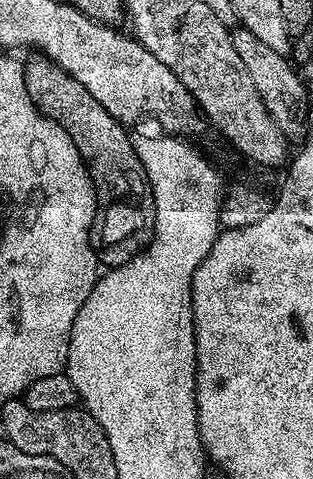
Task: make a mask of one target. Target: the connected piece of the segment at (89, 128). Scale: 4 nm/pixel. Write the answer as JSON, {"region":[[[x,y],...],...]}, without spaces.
{"region":[[[36,53],[33,56],[32,60],[24,63],[26,89],[40,113],[48,119],[53,119],[58,125],[62,125],[62,129],[66,129],[66,133],[70,133],[78,153],[84,158],[89,175],[92,176],[92,184],[96,190],[96,220],[92,222],[92,248],[96,251],[97,260],[108,269],[122,265],[151,243],[156,230],[156,206],[152,186],[148,184],[148,174],[136,152],[136,146],[132,143],[132,135],[125,124],[106,113],[106,109],[102,109],[102,105],[73,75],[67,75],[57,63],[53,63],[45,55]]]}

